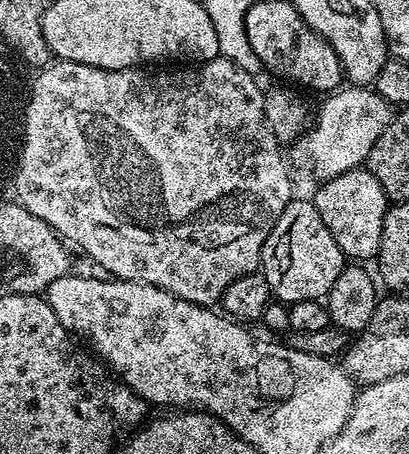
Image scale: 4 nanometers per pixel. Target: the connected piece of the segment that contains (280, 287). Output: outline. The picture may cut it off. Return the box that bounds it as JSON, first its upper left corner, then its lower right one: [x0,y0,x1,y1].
[261,196,344,304]

